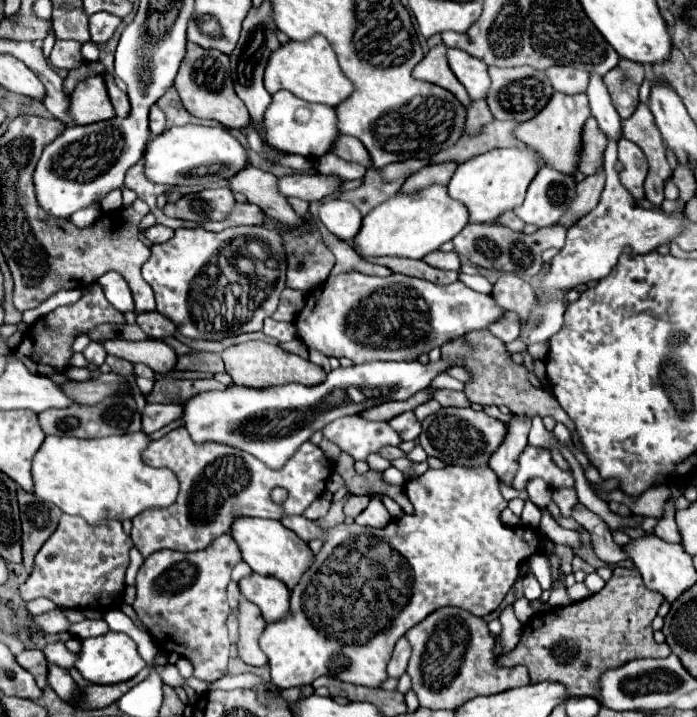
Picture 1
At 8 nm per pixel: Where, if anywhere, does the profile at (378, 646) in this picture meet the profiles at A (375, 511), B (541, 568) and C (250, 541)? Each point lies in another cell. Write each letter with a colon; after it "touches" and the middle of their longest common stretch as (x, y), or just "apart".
A: touches (371, 526)
B: touches (533, 554)
C: touches (303, 572)

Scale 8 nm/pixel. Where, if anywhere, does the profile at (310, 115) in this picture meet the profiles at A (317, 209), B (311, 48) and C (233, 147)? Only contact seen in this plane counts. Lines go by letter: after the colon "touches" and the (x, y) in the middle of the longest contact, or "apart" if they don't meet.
A: apart
B: touches (303, 99)
C: apart

